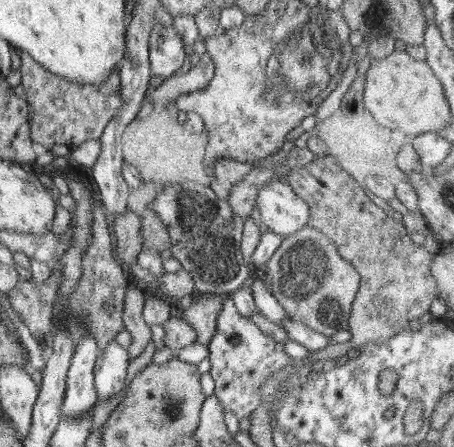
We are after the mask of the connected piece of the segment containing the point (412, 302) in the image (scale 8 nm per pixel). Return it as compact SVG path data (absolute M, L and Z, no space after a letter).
M326 155L315 157L306 166L296 167L287 175L287 182L293 191L309 207L310 227L316 228L333 241L343 260L348 261L361 278L358 293L355 295L351 314L349 315L349 330L351 339L345 343L328 343L324 349L330 349L327 359L338 359L346 355L350 349L361 349L363 345L373 343L380 345L393 338L396 334L409 329L410 321L428 313L431 303L438 297L437 285L430 273L432 253L424 245L416 245L406 231L403 222L396 221L386 214L386 211L372 202L366 191L352 179L341 166L336 163L336 157Z

